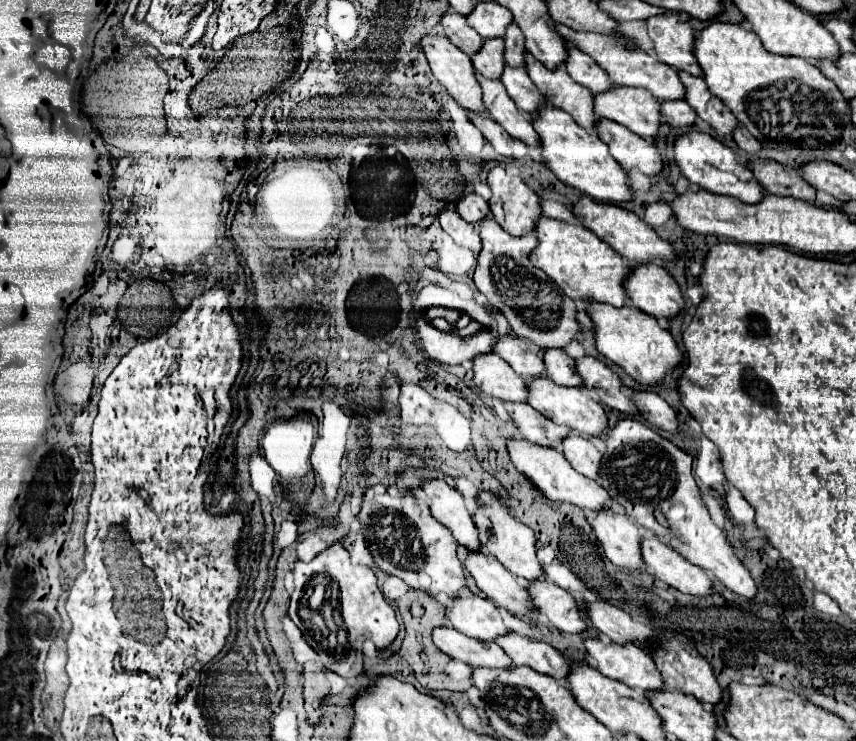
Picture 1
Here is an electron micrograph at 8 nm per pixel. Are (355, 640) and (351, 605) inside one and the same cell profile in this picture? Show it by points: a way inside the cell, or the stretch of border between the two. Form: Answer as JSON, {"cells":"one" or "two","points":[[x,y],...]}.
{"cells":"one","points":[[359,623]]}

